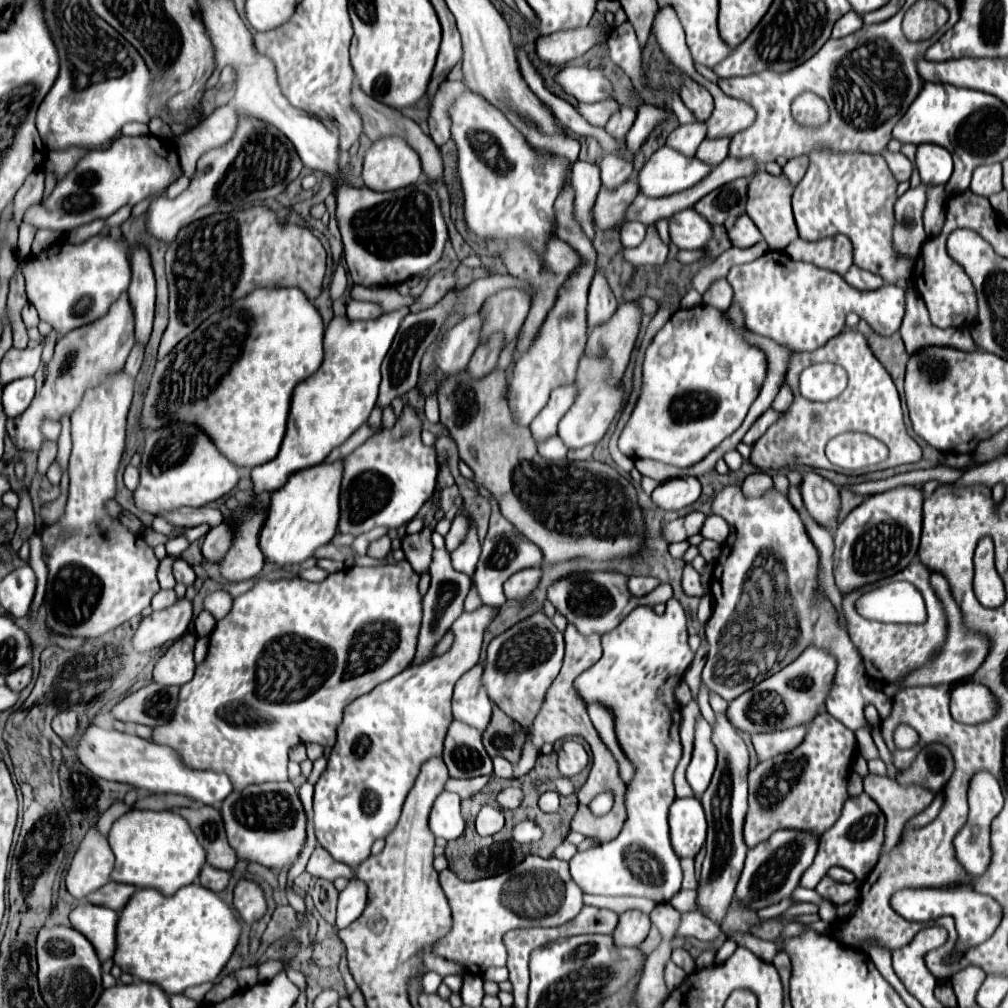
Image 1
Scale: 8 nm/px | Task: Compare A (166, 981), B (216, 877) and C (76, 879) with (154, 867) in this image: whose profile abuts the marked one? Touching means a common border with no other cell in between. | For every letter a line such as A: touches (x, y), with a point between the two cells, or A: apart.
A: touches (164, 894)
B: touches (199, 872)
C: touches (113, 856)

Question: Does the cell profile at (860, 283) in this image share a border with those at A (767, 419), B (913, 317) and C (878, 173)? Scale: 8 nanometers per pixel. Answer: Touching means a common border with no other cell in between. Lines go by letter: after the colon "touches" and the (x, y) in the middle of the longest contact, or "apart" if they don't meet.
A: apart
B: apart
C: touches (870, 272)

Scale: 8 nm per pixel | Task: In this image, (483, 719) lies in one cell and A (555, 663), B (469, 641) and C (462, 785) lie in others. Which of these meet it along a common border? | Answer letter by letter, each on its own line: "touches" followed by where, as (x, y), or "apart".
A: touches (485, 687)
B: touches (453, 689)
C: apart

